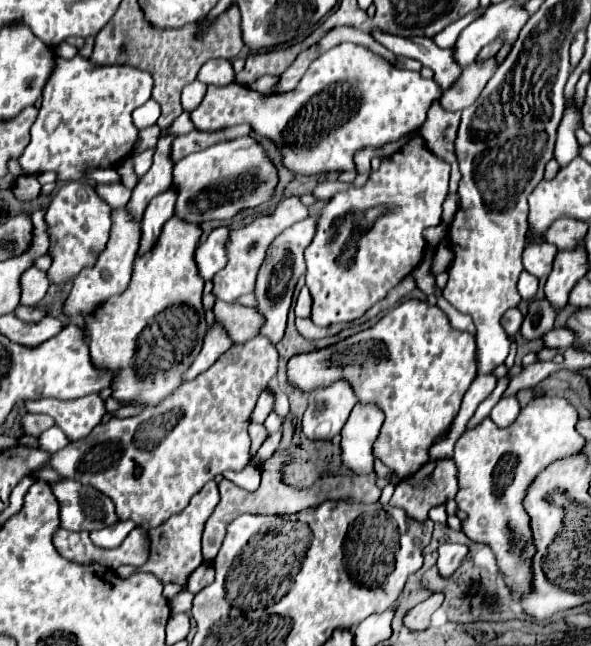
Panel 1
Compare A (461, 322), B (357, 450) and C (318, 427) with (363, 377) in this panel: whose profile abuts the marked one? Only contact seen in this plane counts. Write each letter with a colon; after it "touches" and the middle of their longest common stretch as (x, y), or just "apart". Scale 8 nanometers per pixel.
A: touches (450, 322)
B: touches (381, 425)
C: touches (335, 381)

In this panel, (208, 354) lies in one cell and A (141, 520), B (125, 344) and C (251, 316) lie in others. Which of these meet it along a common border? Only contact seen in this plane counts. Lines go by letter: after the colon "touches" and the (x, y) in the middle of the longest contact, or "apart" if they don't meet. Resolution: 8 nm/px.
A: touches (209, 367)
B: touches (196, 356)
C: touches (226, 330)

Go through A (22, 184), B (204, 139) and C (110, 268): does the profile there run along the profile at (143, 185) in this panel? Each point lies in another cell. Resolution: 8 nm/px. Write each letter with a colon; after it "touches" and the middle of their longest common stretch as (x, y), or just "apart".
A: apart
B: touches (171, 150)
C: touches (132, 214)

